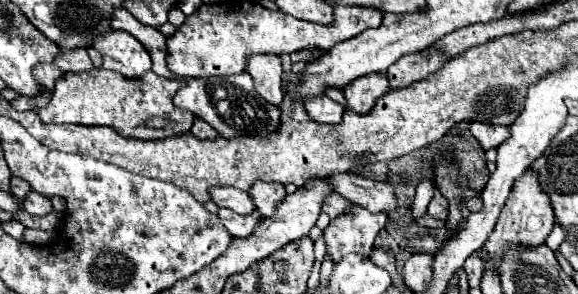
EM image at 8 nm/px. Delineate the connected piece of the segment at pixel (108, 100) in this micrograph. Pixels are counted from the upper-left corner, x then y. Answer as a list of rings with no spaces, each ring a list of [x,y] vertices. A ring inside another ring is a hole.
[[[94,68],[90,72],[64,74],[62,78],[58,78],[48,106],[36,108],[34,112],[45,124],[108,126],[126,138],[166,138],[172,134],[188,132],[194,122],[192,112],[184,112],[172,104],[172,98],[182,84],[184,84],[184,80],[160,78],[154,72],[148,72],[148,76],[142,80],[126,80],[124,76],[118,76],[118,72]],[[150,116],[170,118],[176,122],[176,126],[162,128],[162,130],[146,128],[144,120]]]

